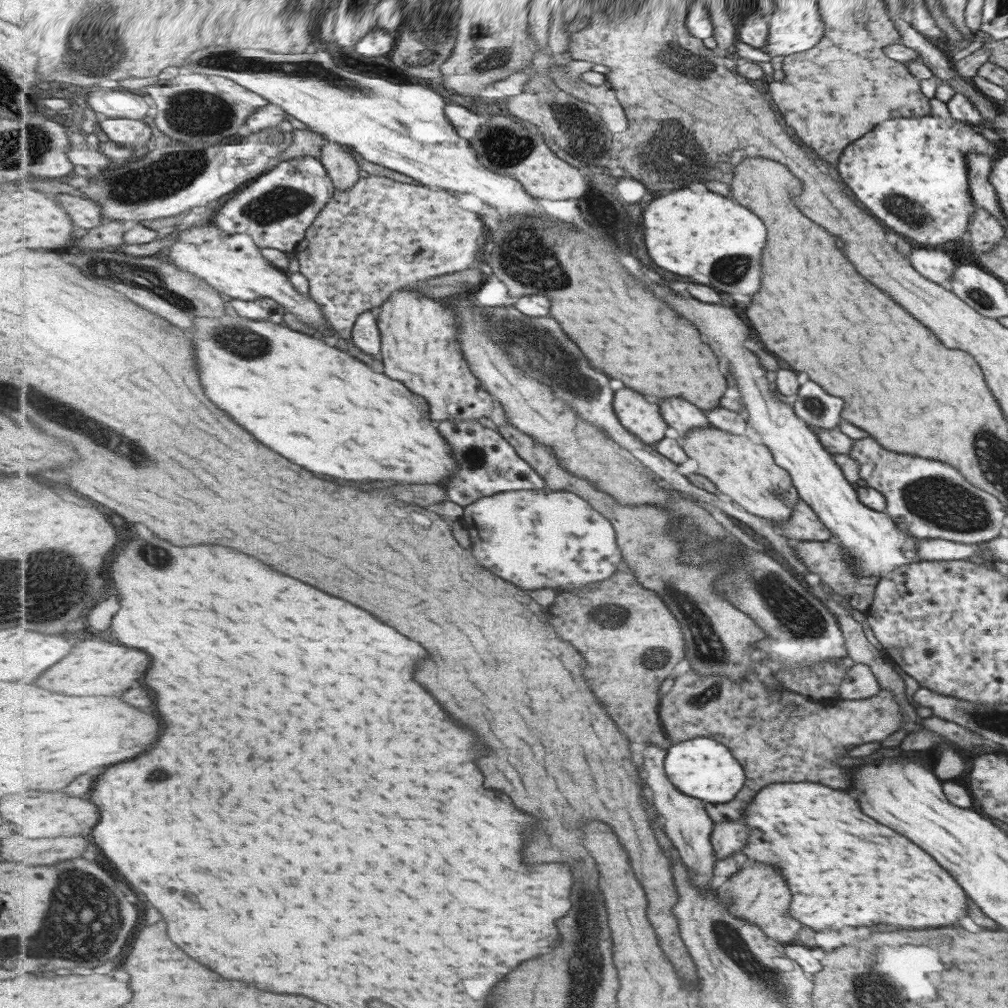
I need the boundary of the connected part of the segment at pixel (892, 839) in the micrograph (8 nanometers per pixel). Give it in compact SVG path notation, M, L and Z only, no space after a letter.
M795 782L795 784L769 784L767 788L763 788L763 792L756 792L753 800L746 804L742 810L742 816L739 818L747 827L748 837L742 853L746 858L752 858L755 863L769 864L775 866L779 870L779 874L783 876L783 880L787 880L787 886L791 888L791 918L799 920L803 926L813 928L815 932L819 930L839 930L843 926L871 926L871 924L891 924L891 926L913 926L913 928L925 928L925 926L945 926L945 924L953 924L959 916L963 916L965 910L965 894L959 888L959 884L929 856L925 854L921 848L917 848L913 842L909 842L907 838L899 836L897 832L889 830L887 826L881 826L879 822L867 818L865 814L859 812L857 802L853 798L849 798L847 794L839 792L839 790L831 790L827 786L821 784L813 784L813 782Z

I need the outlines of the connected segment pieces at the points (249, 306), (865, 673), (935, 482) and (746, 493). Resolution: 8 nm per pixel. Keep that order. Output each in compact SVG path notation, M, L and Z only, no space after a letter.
M269 297L257 300L232 299L231 305L237 314L258 321L283 323L283 316L288 310L280 302Z
M855 663L847 668L846 675L841 679L834 699L857 700L871 698L879 692L880 686L870 673L866 664Z
M873 440L853 441L847 456L857 462L859 478L866 486L883 495L887 516L903 532L915 539L939 538L961 544L984 543L997 536L1005 512L991 494L975 488L949 464L897 454Z
M711 425L695 427L679 438L684 453L696 462L694 472L713 482L723 494L737 502L745 512L765 518L777 524L790 518L798 491L794 488L790 473L774 460L772 452L749 433L729 434Z

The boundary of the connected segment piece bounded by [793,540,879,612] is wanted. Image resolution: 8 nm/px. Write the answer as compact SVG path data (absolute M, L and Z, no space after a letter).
M835 540L823 542L798 541L795 542L793 549L796 559L804 563L806 568L812 568L812 572L820 577L819 582L827 585L831 591L834 590L834 592L847 599L849 606L852 606L855 610L859 610L859 612L867 610L874 596L874 588L879 579L877 576L857 576L854 574L848 556L842 554L842 548Z

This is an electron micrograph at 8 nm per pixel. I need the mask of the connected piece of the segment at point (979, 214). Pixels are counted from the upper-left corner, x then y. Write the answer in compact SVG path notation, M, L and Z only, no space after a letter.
M975 206L975 214L971 214L970 222L971 228L967 234L971 251L975 255L987 252L1003 238L1003 228L989 212L981 209L981 206Z

